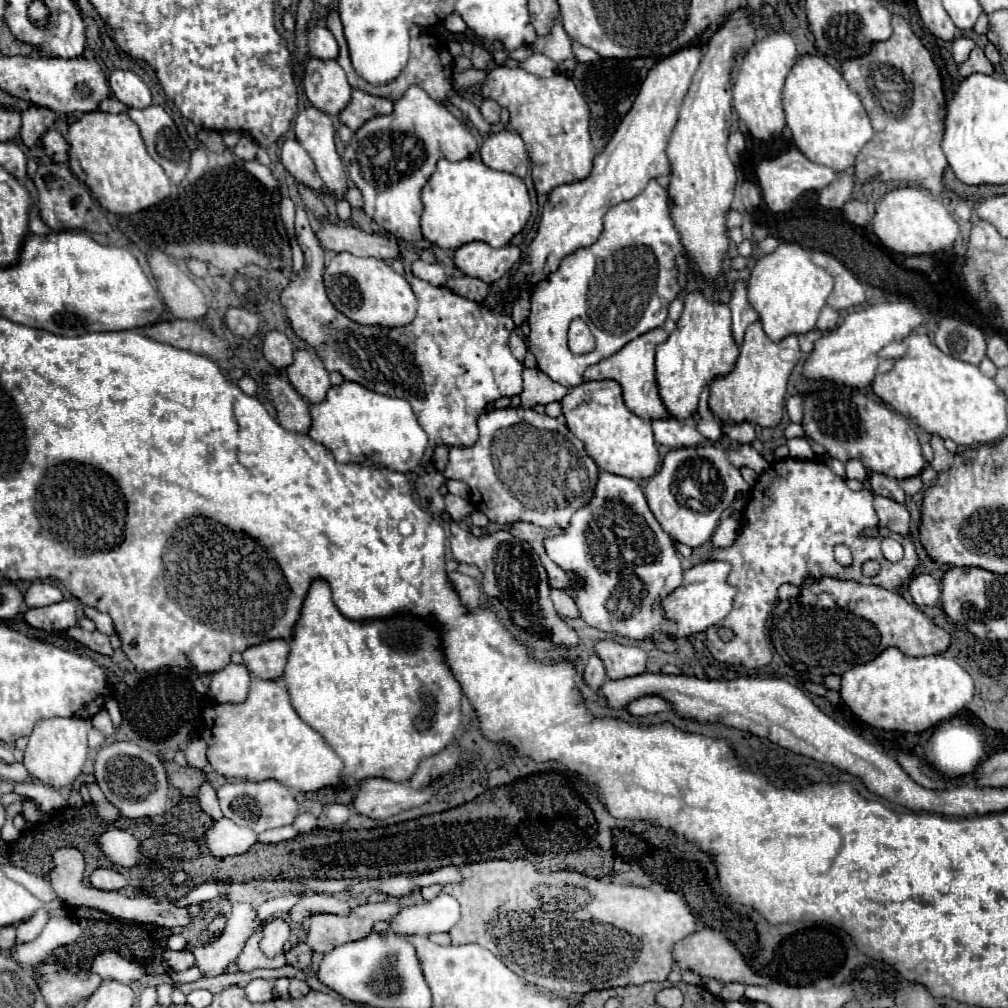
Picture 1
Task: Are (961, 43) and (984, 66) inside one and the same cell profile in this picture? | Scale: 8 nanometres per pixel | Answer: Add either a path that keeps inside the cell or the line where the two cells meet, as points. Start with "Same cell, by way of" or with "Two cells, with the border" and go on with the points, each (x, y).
Two cells, with the border (957, 66), (964, 63), (970, 56), (972, 49), (977, 46)

